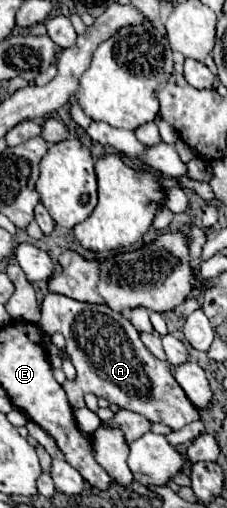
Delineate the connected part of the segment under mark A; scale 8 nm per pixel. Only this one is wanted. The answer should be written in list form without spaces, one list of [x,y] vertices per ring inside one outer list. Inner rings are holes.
[[[47,294],[41,302],[37,326],[47,334],[61,332],[65,336],[65,352],[77,370],[73,382],[63,382],[63,390],[73,410],[85,406],[85,394],[95,394],[97,398],[103,396],[111,404],[137,412],[151,422],[167,424],[171,430],[181,430],[185,424],[199,420],[199,410],[175,382],[169,364],[155,358],[145,348],[135,326],[121,312],[115,312],[105,304],[81,304],[61,294]]]

